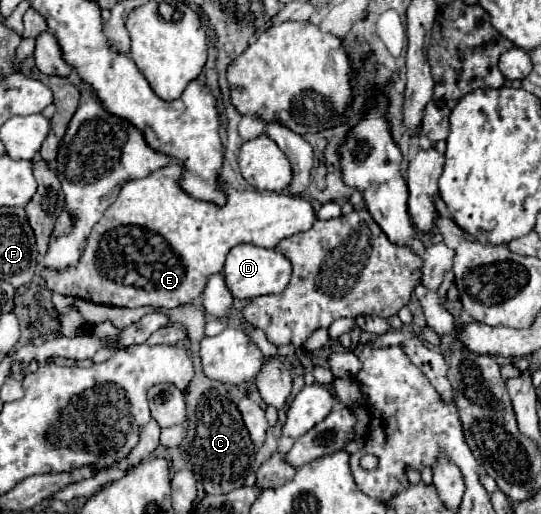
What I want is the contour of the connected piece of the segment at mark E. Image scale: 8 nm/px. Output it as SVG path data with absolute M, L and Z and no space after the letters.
M173 159L167 167L153 171L149 177L127 181L121 187L117 201L103 213L103 217L93 227L79 265L63 273L41 271L43 287L51 289L53 293L73 295L101 305L127 307L127 309L133 307L175 309L179 305L193 303L203 295L209 275L217 275L223 271L225 257L233 247L241 243L253 243L257 247L275 249L281 239L287 239L289 235L301 231L309 231L309 227L313 227L313 223L317 221L311 201L303 199L301 195L289 195L289 193L261 195L255 189L237 191L227 181L221 183L223 193L227 197L225 205L215 205L211 201L195 199L189 193L185 193L183 187L179 185L183 171L185 169L181 167L181 161Z

